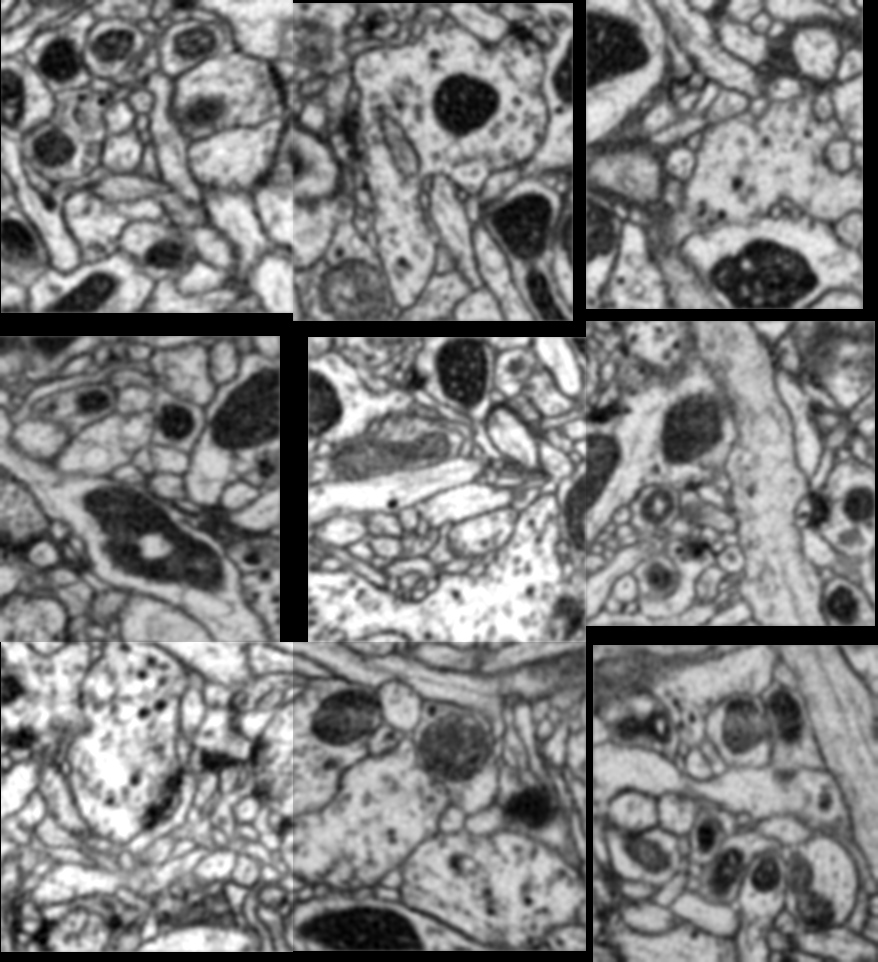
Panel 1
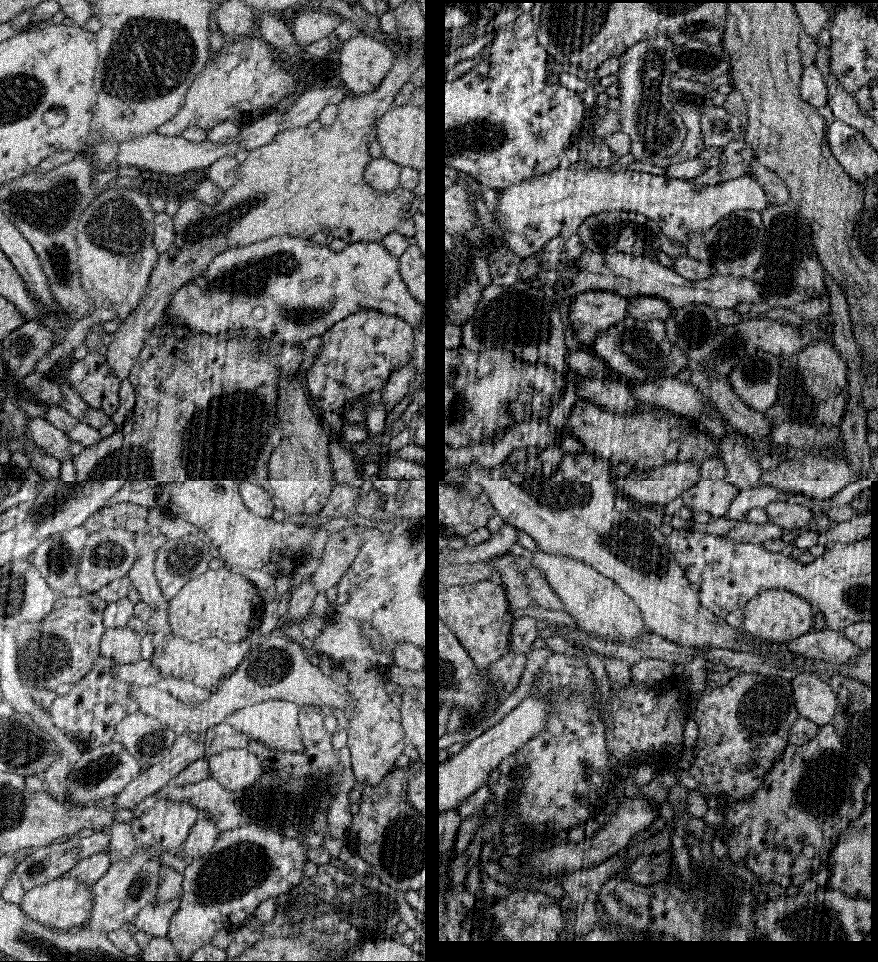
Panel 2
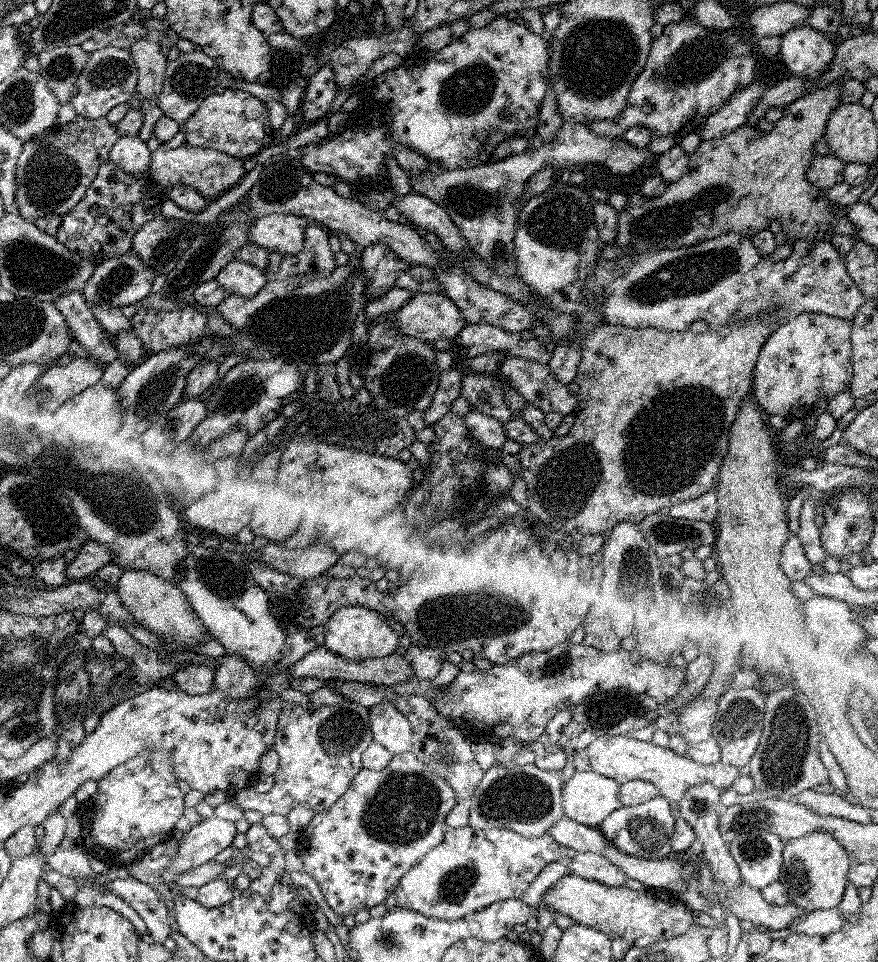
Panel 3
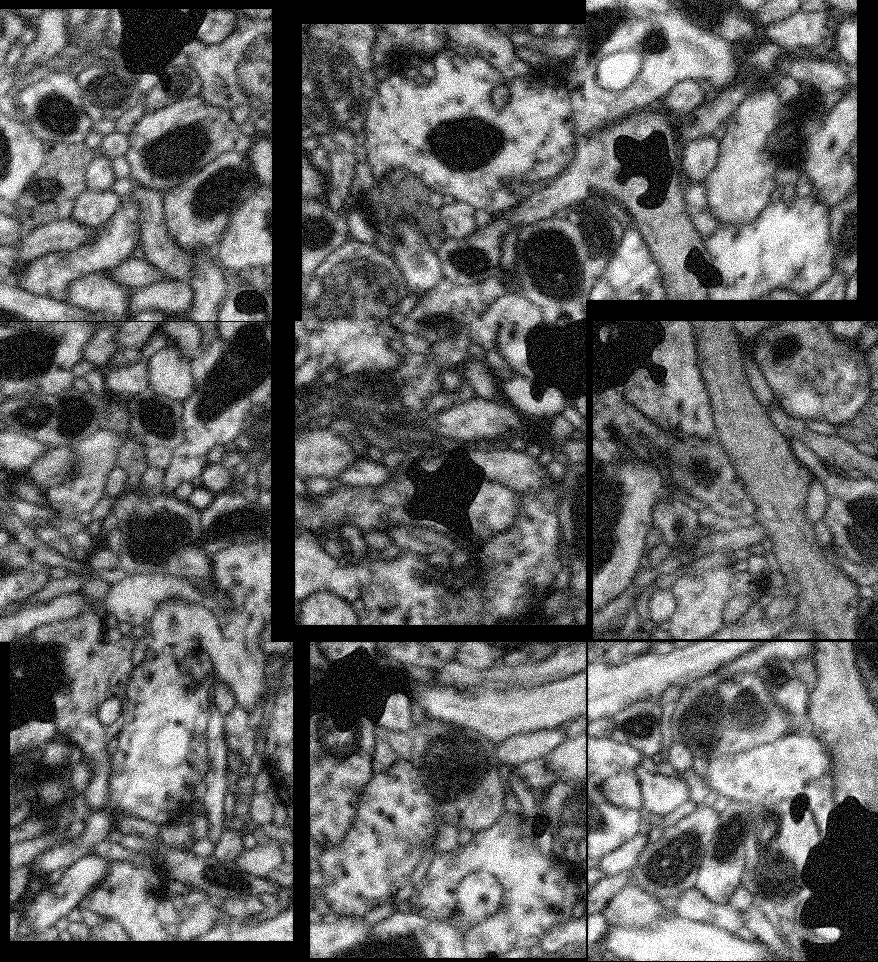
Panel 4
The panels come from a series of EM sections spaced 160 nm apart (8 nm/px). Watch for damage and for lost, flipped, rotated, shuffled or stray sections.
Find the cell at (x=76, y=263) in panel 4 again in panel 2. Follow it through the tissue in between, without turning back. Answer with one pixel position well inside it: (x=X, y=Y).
(x=90, y=714)

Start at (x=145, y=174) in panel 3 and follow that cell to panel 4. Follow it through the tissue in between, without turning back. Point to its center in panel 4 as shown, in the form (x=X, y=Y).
(x=95, y=209)

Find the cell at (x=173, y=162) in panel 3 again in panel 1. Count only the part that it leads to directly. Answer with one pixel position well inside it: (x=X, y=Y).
(x=237, y=158)

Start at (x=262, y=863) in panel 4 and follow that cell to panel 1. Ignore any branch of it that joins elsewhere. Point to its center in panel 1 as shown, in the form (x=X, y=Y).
(x=218, y=867)

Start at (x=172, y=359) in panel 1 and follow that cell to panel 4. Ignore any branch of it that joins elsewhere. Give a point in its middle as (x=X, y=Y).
(x=169, y=374)

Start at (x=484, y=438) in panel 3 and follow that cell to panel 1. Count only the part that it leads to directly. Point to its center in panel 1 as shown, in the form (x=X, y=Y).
(x=553, y=462)

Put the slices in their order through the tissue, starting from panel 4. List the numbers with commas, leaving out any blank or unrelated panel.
4, 1, 2, 3

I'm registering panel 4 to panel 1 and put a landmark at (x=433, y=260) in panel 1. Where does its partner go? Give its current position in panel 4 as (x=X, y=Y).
(x=442, y=272)

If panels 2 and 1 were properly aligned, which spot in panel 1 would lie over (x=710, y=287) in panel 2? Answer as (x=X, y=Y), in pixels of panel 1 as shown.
(x=716, y=785)

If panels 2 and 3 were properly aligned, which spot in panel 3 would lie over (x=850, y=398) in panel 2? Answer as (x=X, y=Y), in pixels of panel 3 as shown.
(x=853, y=878)

